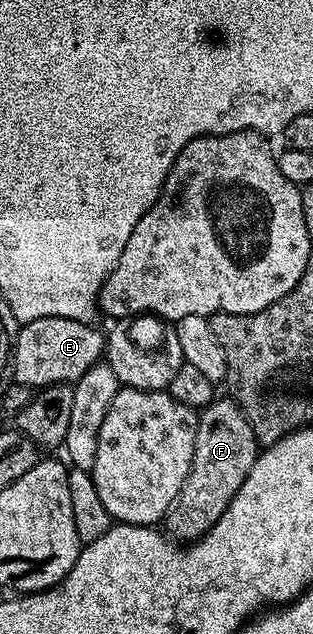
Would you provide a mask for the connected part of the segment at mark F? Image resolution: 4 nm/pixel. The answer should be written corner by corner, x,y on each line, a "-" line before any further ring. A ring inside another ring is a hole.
215,398
207,408
201,409
196,430
196,446
192,454
192,466
188,470
188,478
184,482
180,494
175,498
174,505
170,507
164,521
164,528
167,528
165,531
171,537
180,532
180,534
186,534
186,542
198,540
212,526
216,526
220,514
224,514
224,510
228,510
228,502
232,502
232,498
236,498
236,490
240,490
240,486
244,486
244,478
248,478
248,470
252,470
260,451
258,439
244,410
234,399
225,399

